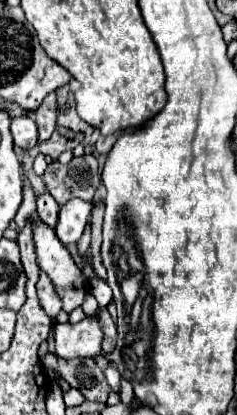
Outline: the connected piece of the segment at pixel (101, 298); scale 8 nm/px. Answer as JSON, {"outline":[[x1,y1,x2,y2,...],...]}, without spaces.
{"outline":[[91,278,89,280,89,292,95,296,95,300,99,302,99,306,107,306,113,298,111,294,111,288,107,286,107,282,99,280,99,278]]}

